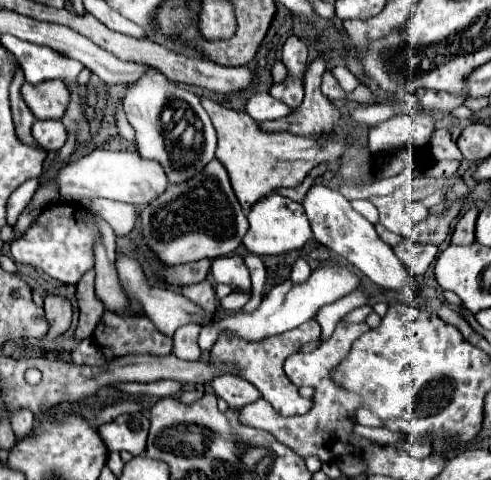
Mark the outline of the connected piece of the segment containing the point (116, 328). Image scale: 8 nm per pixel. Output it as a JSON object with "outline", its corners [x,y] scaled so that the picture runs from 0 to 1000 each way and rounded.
{"outline":[[[214,652],[206,660],[189,706],[202,723],[226,723],[242,744],[267,735],[344,740],[352,723],[348,702],[324,694],[299,660],[230,652]]]}

